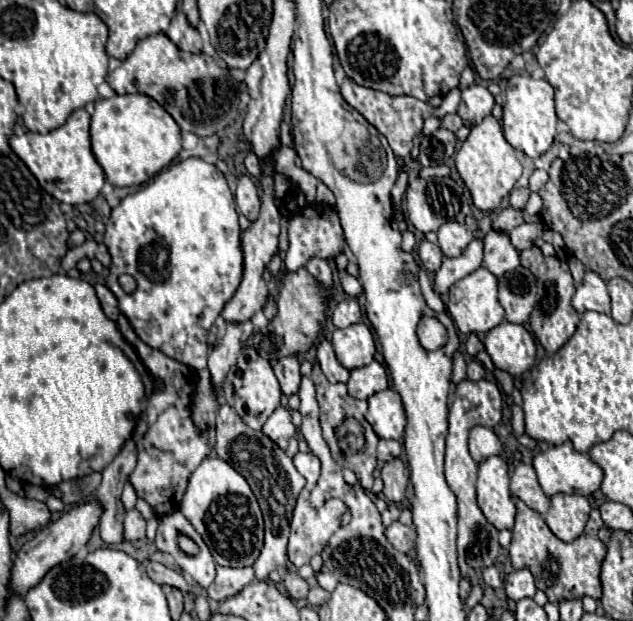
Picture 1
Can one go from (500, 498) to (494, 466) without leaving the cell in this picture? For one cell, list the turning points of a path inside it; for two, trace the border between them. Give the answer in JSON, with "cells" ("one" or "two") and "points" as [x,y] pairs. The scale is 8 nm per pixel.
{"cells":"one","points":[[503,495],[489,471]]}

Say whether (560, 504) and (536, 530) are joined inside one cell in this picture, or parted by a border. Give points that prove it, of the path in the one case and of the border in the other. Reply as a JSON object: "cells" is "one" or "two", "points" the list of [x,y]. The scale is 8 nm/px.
{"cells":"two","points":[[544,517],[552,534],[564,542],[573,542],[584,533]]}

